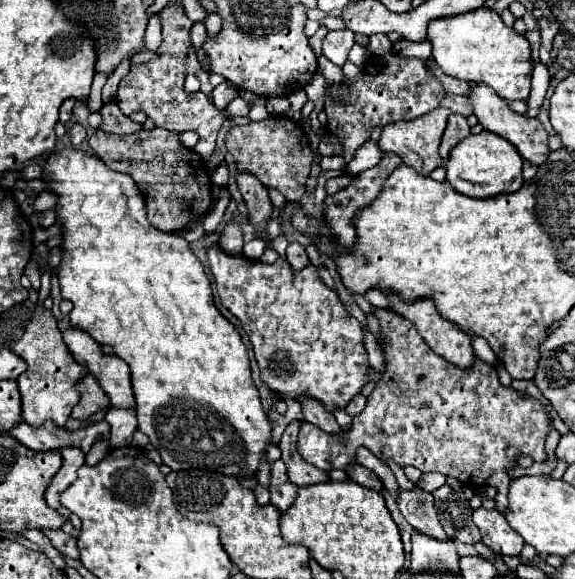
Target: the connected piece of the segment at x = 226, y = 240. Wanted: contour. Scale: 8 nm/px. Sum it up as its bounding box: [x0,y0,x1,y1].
[219,221,243,255]

